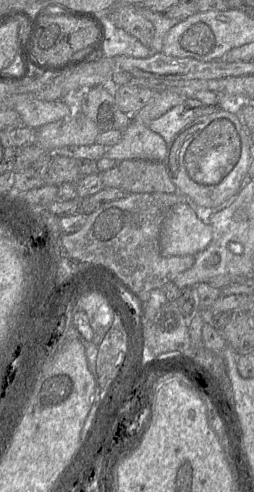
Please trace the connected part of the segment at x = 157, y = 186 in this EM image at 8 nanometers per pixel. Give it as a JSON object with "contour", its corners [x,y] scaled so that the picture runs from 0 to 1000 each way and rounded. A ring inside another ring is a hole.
{"contour":[[[516,323],[465,329],[465,341],[480,354],[476,382],[500,394],[650,390],[689,392],[697,382],[677,370],[650,331],[610,325]]]}

